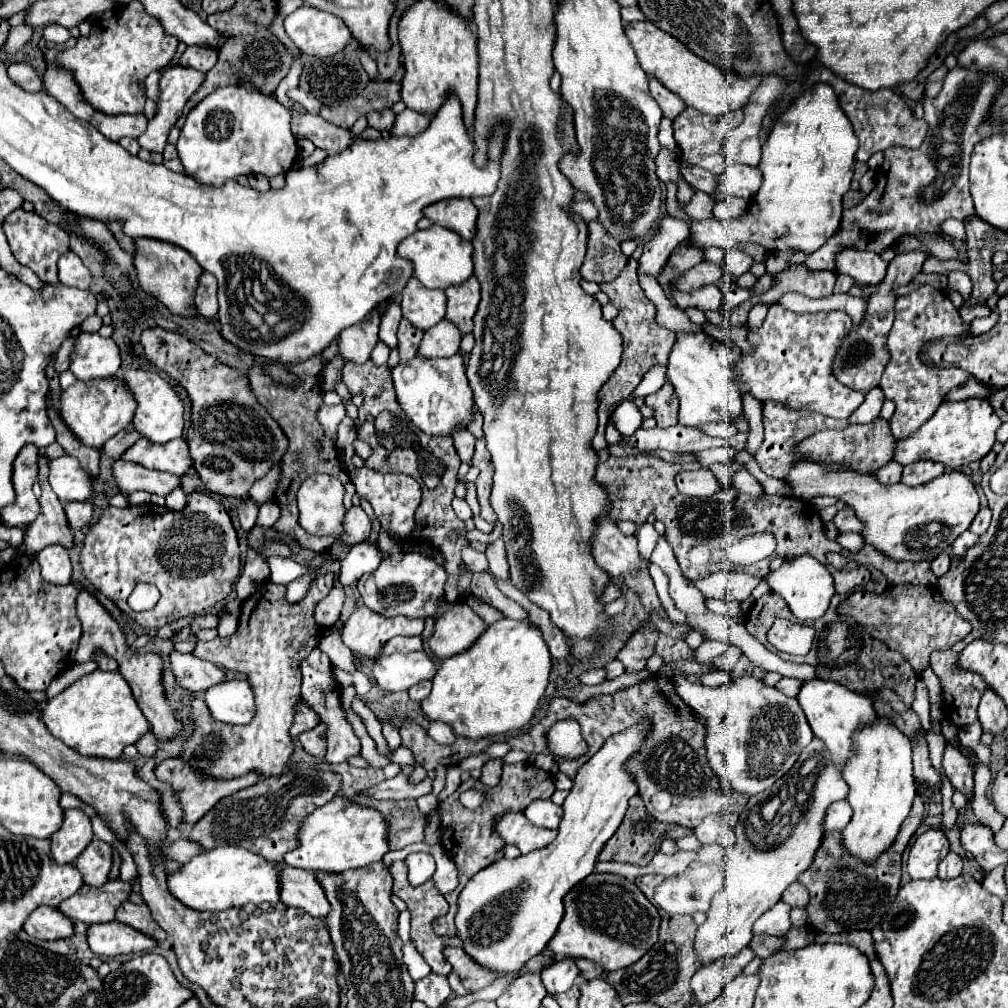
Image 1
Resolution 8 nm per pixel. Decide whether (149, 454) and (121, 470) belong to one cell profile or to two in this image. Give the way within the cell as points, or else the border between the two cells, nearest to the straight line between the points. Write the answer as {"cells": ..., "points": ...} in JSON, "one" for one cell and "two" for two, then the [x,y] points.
{"cells":"two","points":[[122,458],[126,459],[126,462],[138,463],[143,467],[147,467],[147,469],[172,473],[181,478]]}

